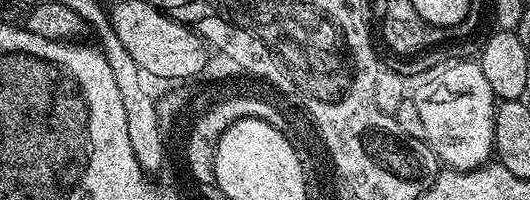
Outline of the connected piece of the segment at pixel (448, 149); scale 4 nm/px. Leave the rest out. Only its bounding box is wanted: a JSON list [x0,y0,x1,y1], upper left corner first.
[414,59,498,169]

